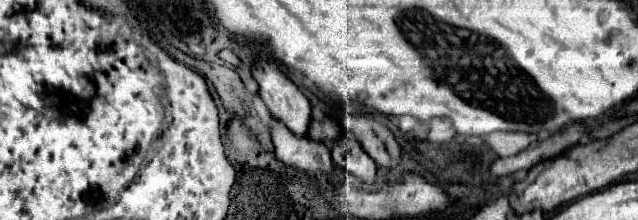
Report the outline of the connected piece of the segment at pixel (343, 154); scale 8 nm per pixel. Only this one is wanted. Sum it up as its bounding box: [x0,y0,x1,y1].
[332,137,376,183]

